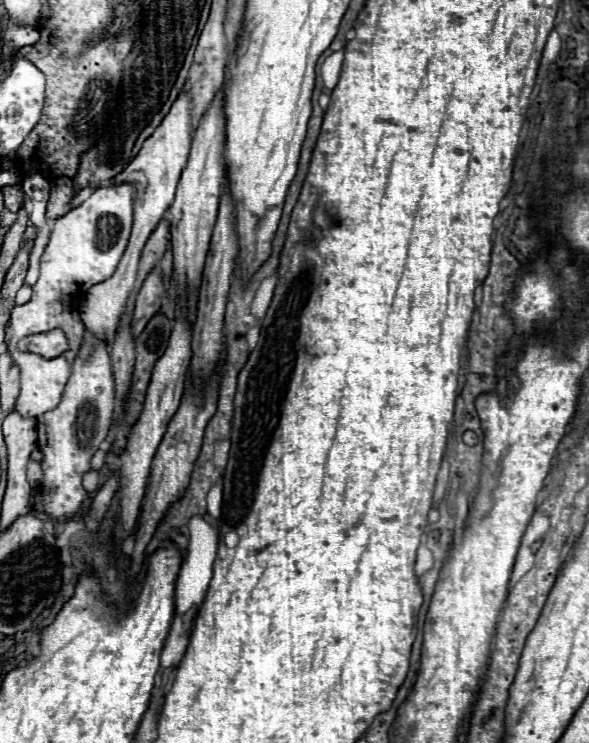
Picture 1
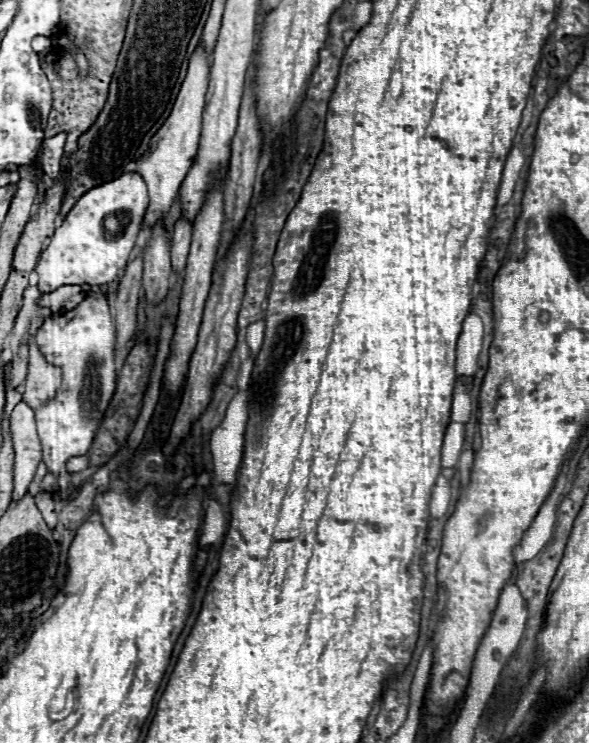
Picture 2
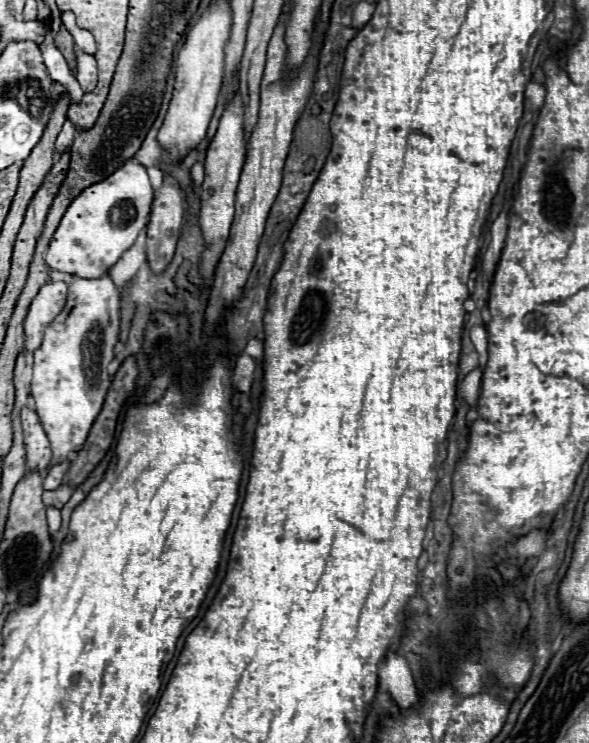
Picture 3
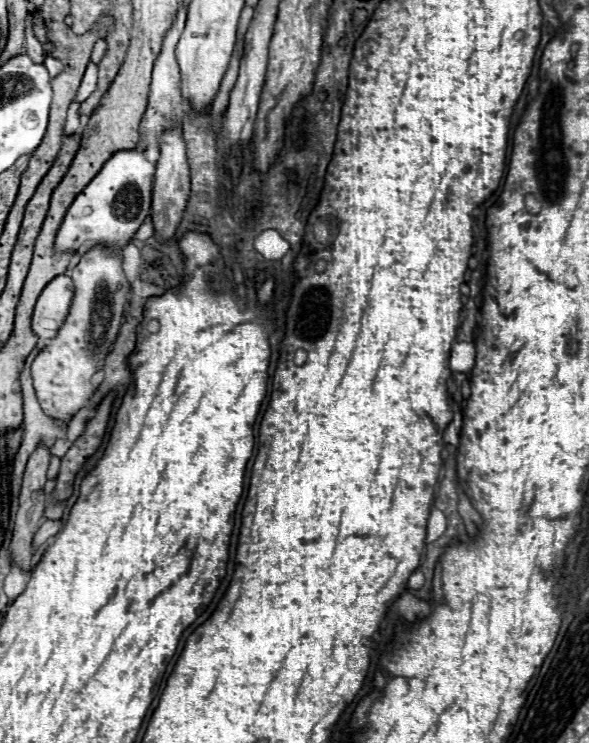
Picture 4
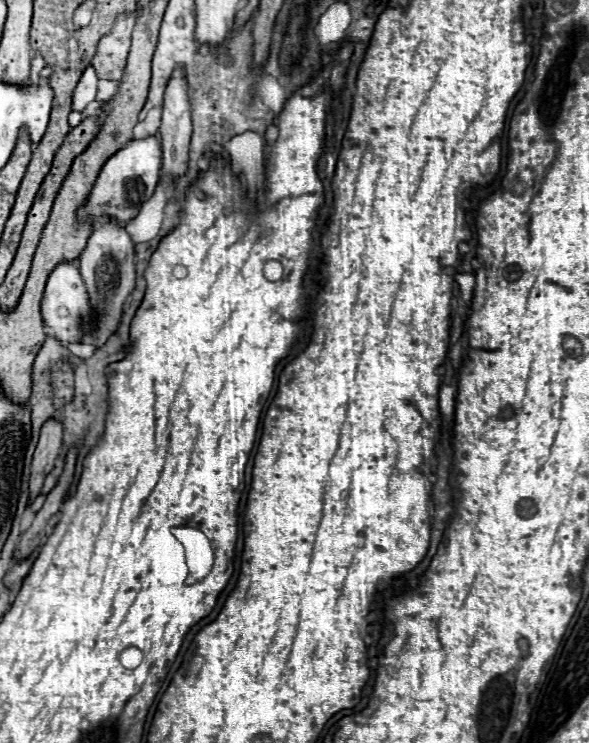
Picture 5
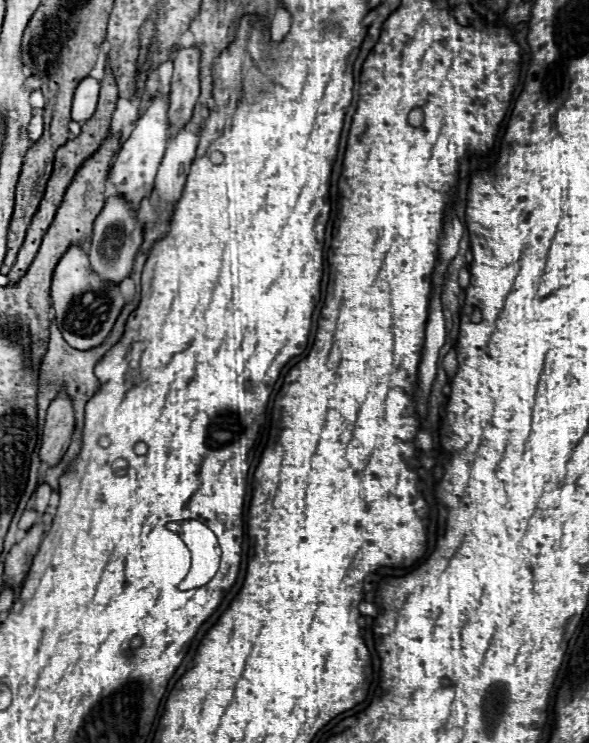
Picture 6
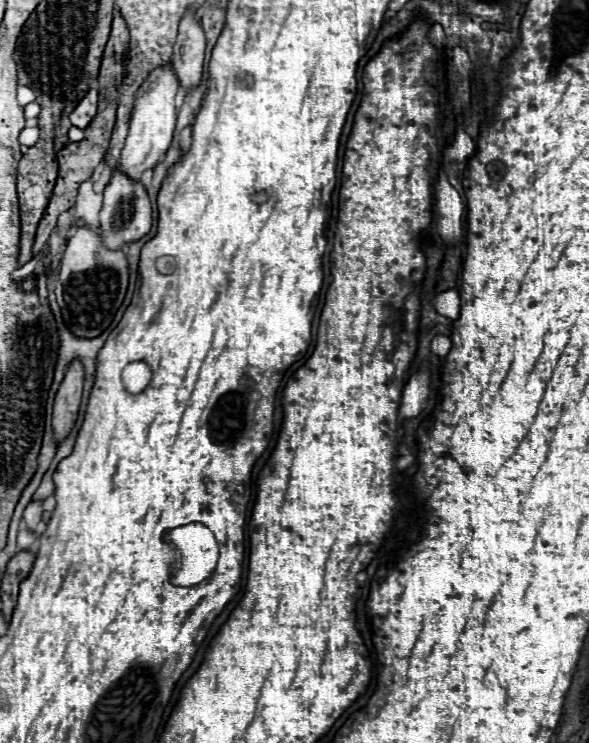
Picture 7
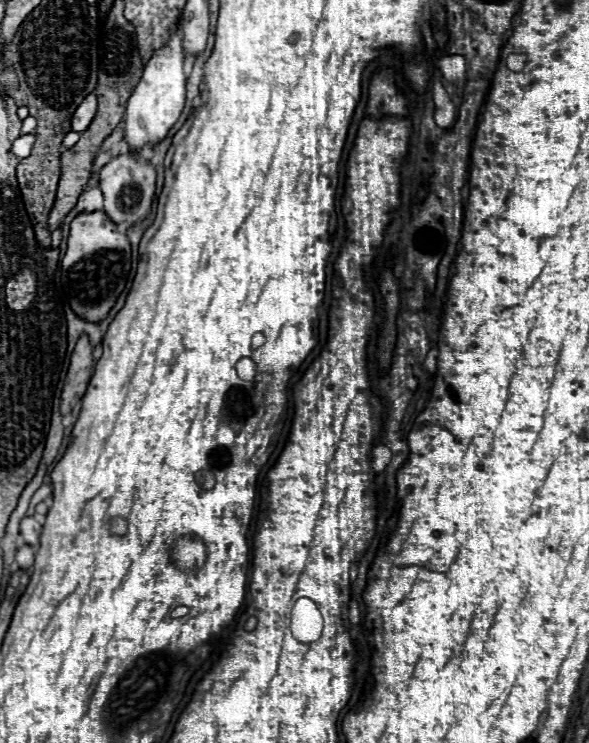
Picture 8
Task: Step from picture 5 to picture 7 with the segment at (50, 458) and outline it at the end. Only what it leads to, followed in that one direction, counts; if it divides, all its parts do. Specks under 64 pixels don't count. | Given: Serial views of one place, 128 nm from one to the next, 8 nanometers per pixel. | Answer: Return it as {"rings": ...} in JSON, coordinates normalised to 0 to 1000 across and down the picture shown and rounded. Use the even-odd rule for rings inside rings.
{"rings":[[[122,485],[115,503],[92,538],[88,573],[92,573],[92,587],[98,595],[105,595],[115,587],[115,581],[122,579],[129,568],[129,557],[132,557],[136,536],[139,536],[139,520],[143,520],[143,493],[136,485]]]}

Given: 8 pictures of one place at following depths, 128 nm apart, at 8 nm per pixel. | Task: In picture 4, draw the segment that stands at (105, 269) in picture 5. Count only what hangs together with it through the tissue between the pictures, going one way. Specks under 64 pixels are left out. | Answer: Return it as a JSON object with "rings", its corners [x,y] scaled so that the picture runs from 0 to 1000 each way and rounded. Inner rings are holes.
{"rings":[[[173,328],[153,334],[119,371],[126,377],[119,423],[98,444],[98,452],[88,455],[88,463],[81,463],[54,490],[65,541],[81,560],[102,568],[115,568],[136,549],[160,546],[163,522],[153,517],[153,509],[170,498],[187,463],[200,452],[214,396],[221,393],[221,380],[207,363],[204,334],[180,334]]]}

